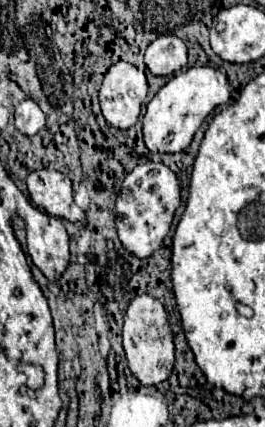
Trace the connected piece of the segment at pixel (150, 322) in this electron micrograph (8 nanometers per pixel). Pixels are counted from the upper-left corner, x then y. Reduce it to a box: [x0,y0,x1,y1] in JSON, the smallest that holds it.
[122,295,174,385]

